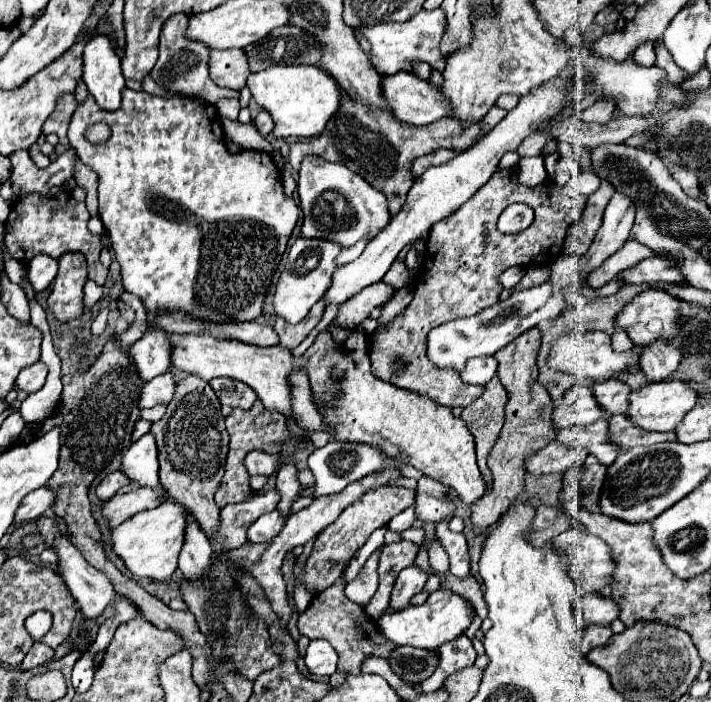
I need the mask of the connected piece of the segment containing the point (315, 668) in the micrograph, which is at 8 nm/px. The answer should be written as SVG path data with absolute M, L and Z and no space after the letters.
M316 639L316 641L310 641L310 645L306 649L304 663L314 675L330 677L336 671L338 655L336 655L336 649L328 641Z

